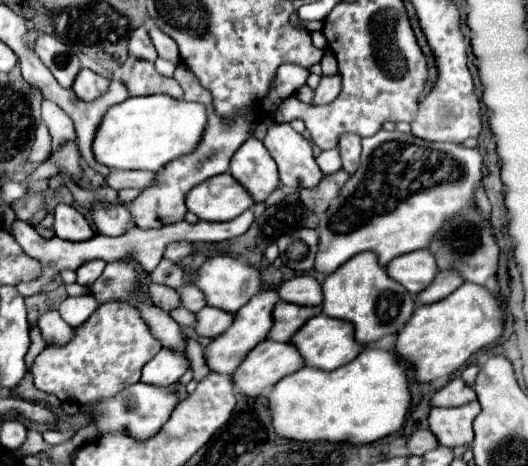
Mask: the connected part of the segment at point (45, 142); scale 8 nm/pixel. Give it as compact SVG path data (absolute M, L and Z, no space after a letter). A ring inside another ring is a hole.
M41 121L37 125L37 139L35 139L35 145L31 149L29 161L47 161L49 155L51 155L51 135L47 131L47 125Z

